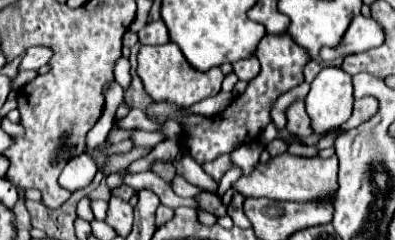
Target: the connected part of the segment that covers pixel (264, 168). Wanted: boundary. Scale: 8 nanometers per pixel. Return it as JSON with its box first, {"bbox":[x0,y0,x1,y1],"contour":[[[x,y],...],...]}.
{"bbox":[233,155,337,201],"contour":[[[277,155],[267,163],[257,163],[249,175],[241,175],[233,185],[245,197],[267,197],[275,201],[305,201],[319,199],[319,195],[335,195],[337,191],[337,157],[297,157],[297,155]]]}

